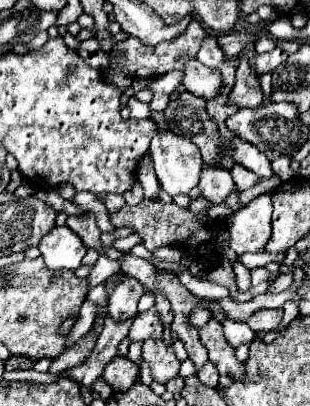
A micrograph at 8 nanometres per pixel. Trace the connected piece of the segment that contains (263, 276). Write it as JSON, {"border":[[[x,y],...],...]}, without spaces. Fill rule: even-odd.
{"border":[[[256,267],[254,269],[250,270],[250,274],[251,274],[251,284],[252,286],[256,286],[259,283],[261,283],[261,281],[264,280],[269,280],[269,279],[276,279],[280,273],[279,272],[269,272],[268,270],[265,269],[265,267]]]}

